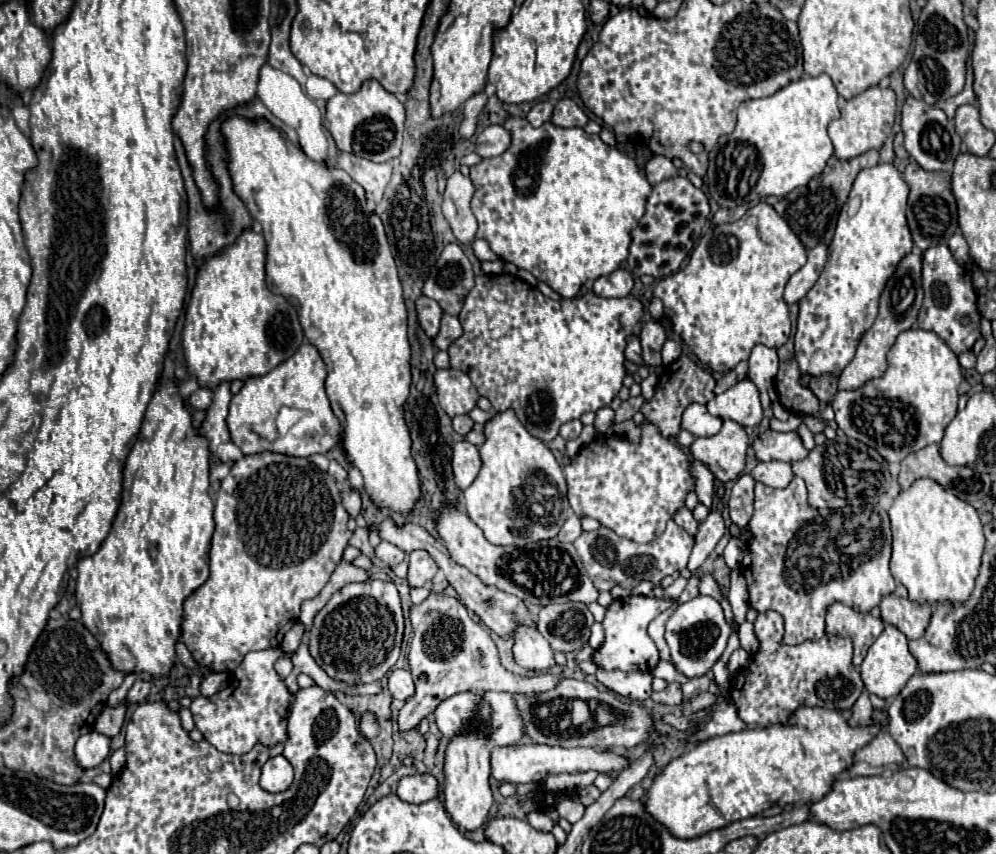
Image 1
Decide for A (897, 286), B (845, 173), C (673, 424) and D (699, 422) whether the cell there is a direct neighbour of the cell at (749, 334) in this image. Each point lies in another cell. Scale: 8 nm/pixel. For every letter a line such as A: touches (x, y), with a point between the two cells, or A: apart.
A: apart
B: touches (789, 226)
C: touches (707, 368)
D: apart

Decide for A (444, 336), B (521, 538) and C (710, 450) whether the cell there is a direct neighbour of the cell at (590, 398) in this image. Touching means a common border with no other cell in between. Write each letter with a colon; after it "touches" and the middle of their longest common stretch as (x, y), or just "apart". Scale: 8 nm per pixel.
A: touches (461, 335)
B: touches (523, 425)
C: apart

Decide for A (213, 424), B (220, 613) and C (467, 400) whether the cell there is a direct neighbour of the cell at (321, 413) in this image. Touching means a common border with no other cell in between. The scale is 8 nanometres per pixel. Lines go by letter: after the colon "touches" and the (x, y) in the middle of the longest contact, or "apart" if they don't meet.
A: touches (226, 418)
B: touches (277, 452)
C: apart

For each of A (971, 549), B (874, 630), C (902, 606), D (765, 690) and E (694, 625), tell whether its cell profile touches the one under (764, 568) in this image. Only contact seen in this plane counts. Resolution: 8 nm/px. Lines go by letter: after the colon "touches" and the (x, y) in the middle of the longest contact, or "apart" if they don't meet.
A: touches (890, 546)
B: touches (843, 604)
C: touches (884, 596)
D: touches (784, 629)
E: apart

